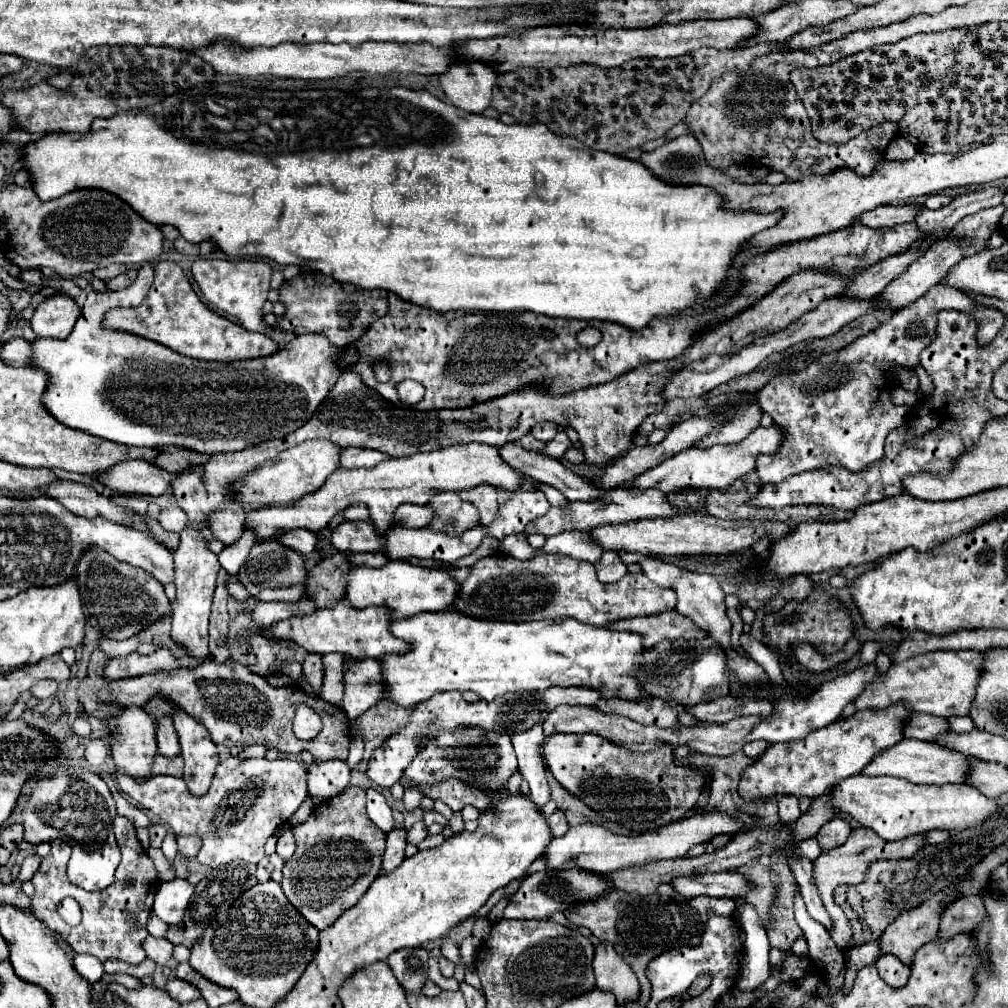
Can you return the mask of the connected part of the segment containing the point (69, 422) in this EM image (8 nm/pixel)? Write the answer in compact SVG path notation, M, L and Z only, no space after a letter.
M151 264L139 268L136 280L125 290L117 292L89 292L81 316L73 332L65 340L37 338L33 342L31 366L49 374L49 390L45 392L45 408L65 426L89 432L93 436L125 444L125 446L179 446L197 450L203 454L235 452L265 440L283 438L301 428L317 406L325 400L337 378L343 374L341 354L343 348L331 346L321 334L303 334L291 340L281 352L267 358L239 360L231 364L195 360L177 354L169 348L143 337L110 330L99 326L109 308L133 308L145 300L149 286L153 284L155 270Z

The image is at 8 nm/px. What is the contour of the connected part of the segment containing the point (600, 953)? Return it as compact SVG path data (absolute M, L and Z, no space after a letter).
M601 942L595 946L593 970L597 978L597 988L615 994L619 1006L627 1006L629 1002L639 1000L641 986L637 982L637 976L633 974L629 964L615 952L613 944Z

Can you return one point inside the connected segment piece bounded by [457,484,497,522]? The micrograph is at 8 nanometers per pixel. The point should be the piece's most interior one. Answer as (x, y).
(484, 497)

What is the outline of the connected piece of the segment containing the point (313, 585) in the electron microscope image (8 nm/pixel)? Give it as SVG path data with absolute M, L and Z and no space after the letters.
M351 550L333 552L311 570L311 578L305 586L305 592L315 598L319 608L329 608L345 600L345 582L353 568L349 560L351 554Z

